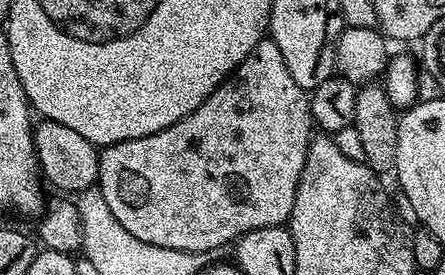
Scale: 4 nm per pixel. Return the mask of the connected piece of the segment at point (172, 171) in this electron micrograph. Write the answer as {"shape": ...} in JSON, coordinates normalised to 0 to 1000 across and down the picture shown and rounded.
{"shape":[[[596,138],[418,429],[355,487],[240,527],[225,553],[220,680],[247,767],[319,880],[400,913],[472,913],[519,891],[551,844],[618,829],[654,789],[692,513],[706,491],[694,338],[643,255],[634,182]]]}

